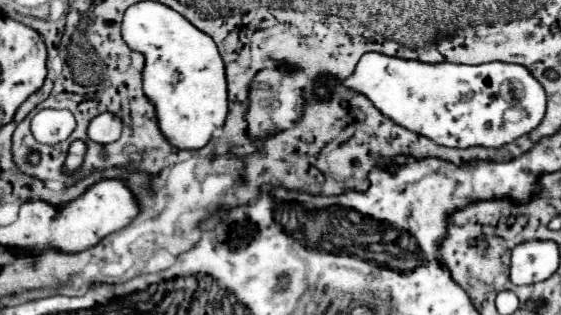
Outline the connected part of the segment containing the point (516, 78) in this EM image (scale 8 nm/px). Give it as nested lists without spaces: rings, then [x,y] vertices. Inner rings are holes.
[[[397,57],[375,61],[377,73],[383,73],[393,85],[399,85],[401,95],[393,91],[359,91],[385,117],[397,125],[419,133],[445,147],[503,147],[521,135],[531,133],[545,115],[545,89],[525,69],[513,63],[421,63]]]

